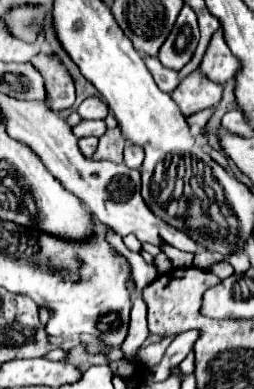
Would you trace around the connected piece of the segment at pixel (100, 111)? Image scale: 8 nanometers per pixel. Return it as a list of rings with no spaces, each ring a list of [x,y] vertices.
[[[90,97],[90,99],[86,99],[86,101],[78,107],[78,115],[80,115],[82,119],[106,119],[108,109],[106,109],[106,105],[104,105],[100,99]]]

